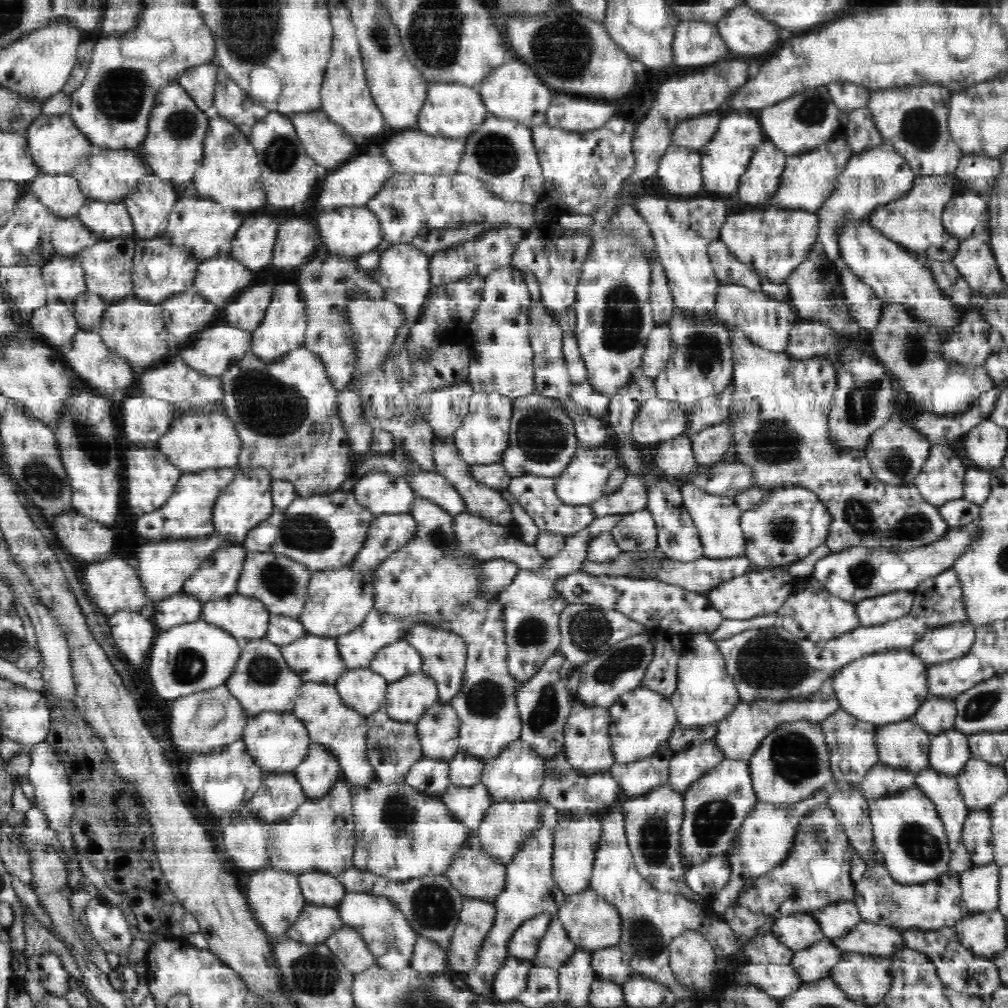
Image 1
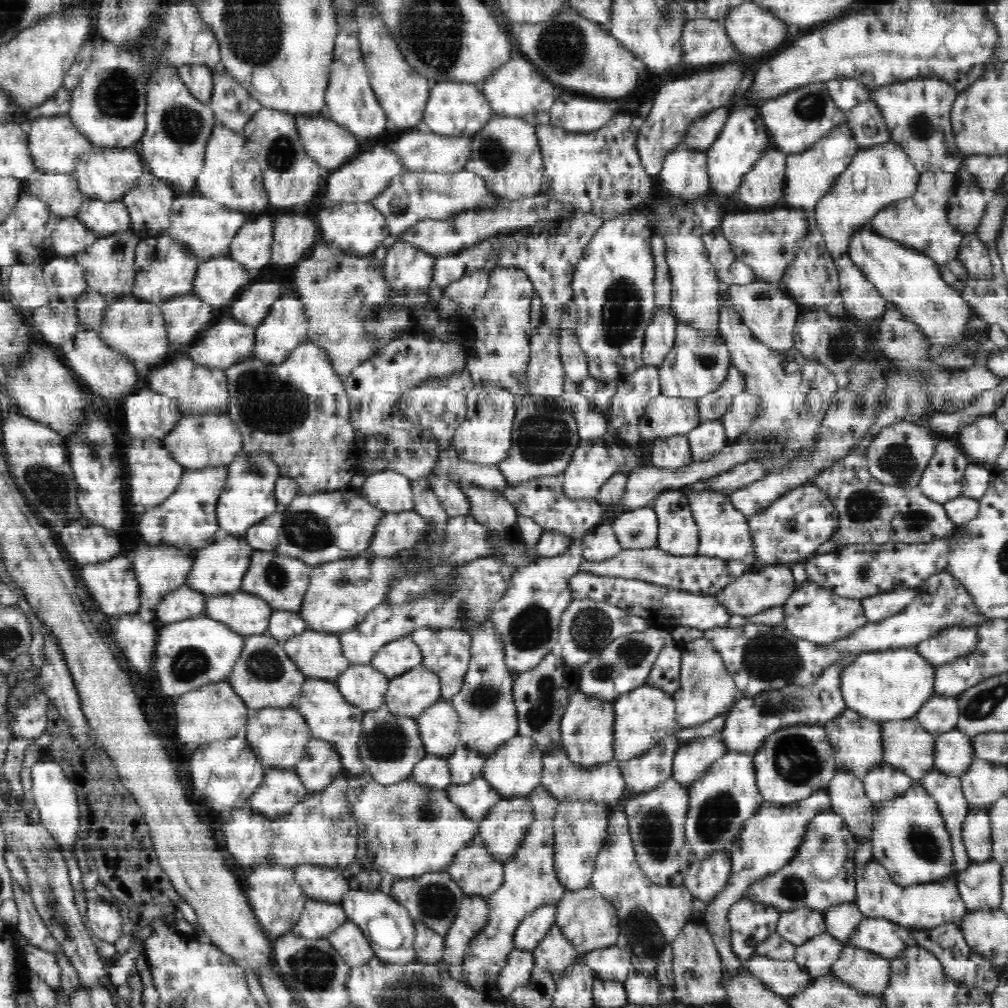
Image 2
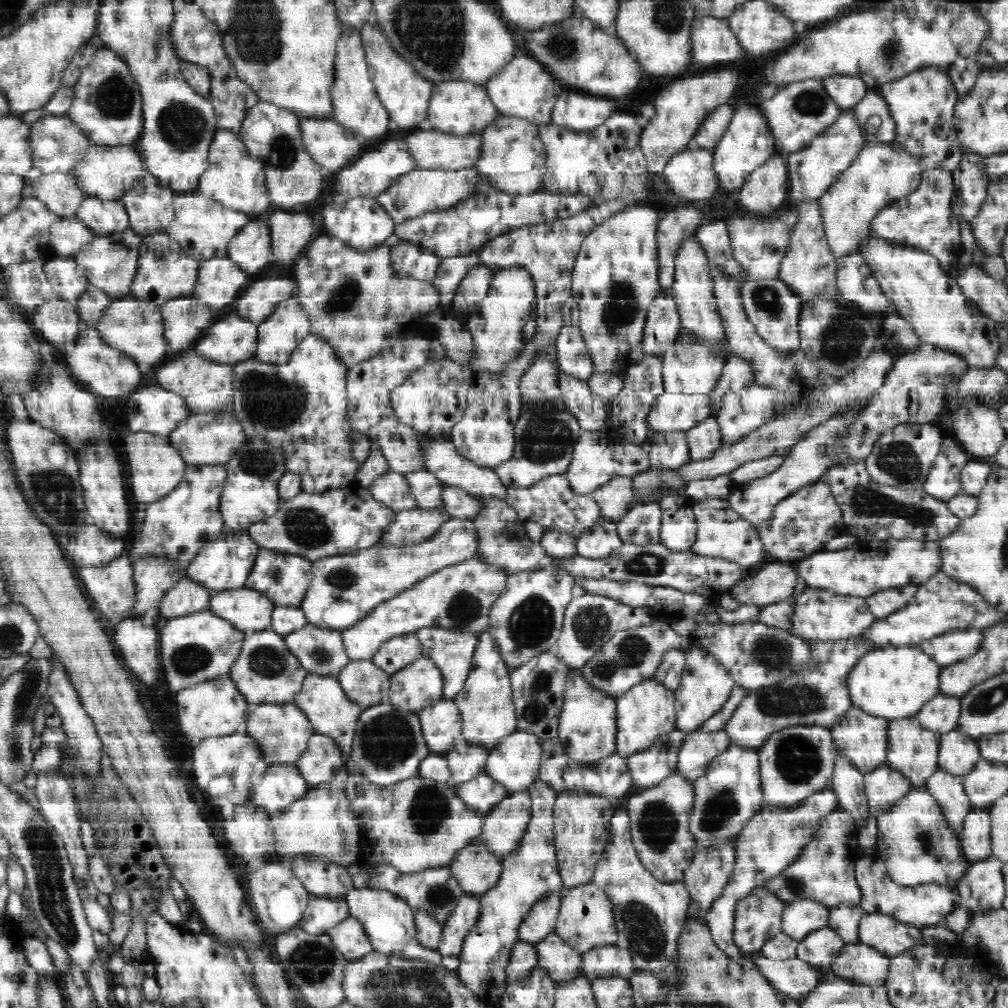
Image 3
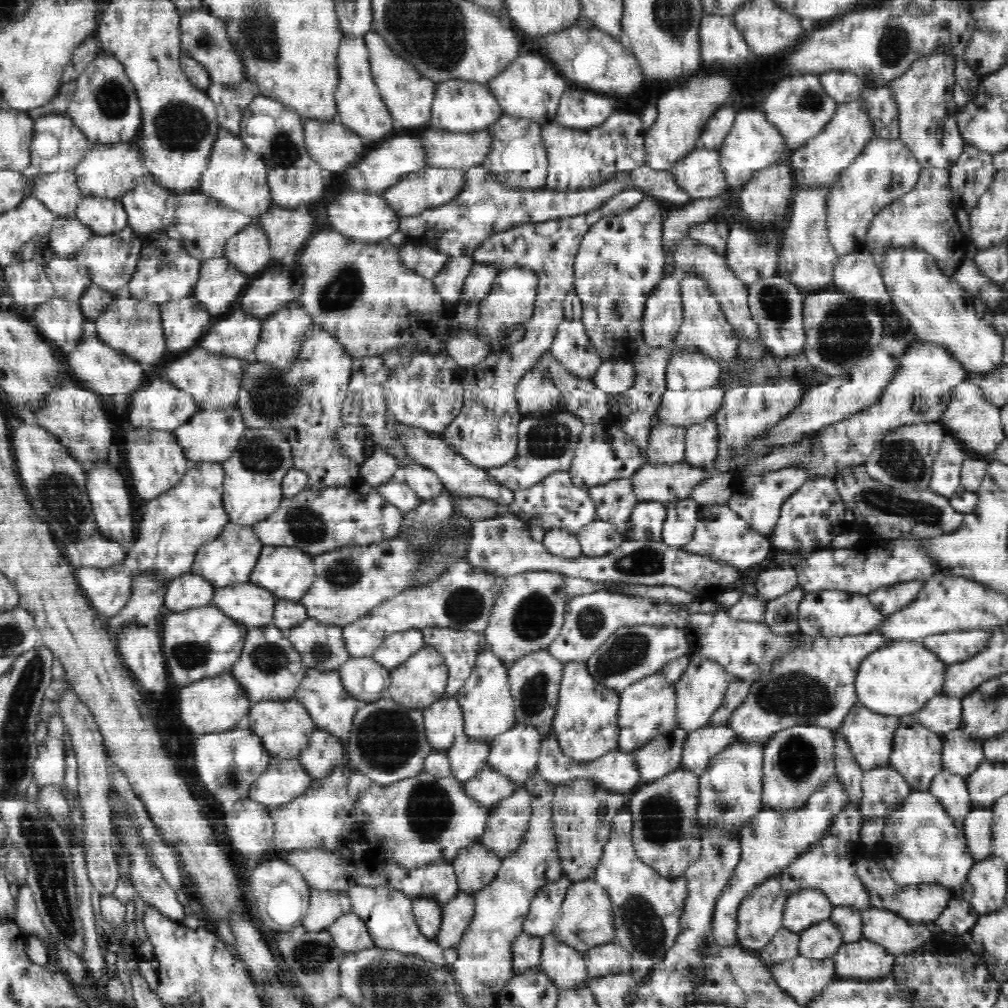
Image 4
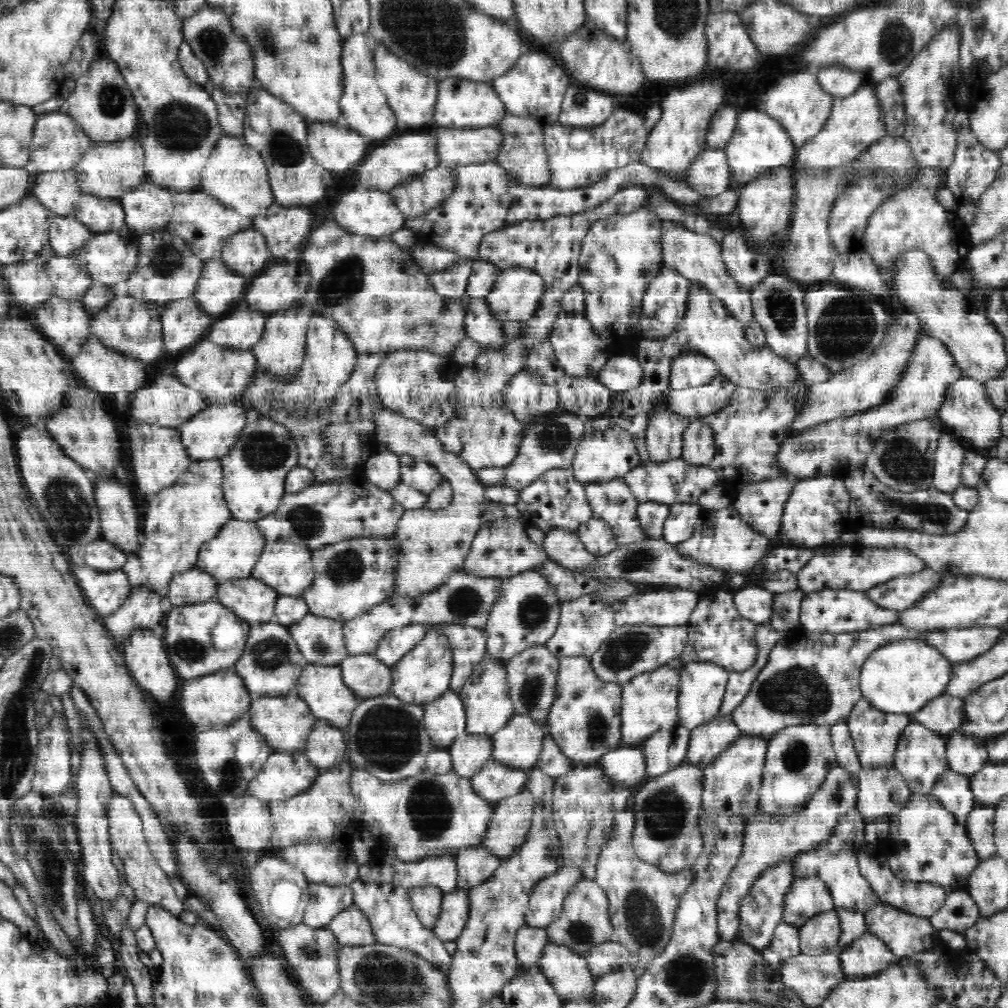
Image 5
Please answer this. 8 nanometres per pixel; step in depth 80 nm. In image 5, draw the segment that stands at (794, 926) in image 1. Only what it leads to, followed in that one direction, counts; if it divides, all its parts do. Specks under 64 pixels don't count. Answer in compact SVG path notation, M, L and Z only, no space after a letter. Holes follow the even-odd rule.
M796 878L786 893L782 920L800 929L814 915L835 907L829 887L821 878Z

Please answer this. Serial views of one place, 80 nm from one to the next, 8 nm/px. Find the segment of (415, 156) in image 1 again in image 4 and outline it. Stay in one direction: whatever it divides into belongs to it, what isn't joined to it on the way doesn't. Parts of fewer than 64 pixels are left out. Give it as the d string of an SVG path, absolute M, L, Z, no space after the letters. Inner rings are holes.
M432 129L422 137L426 147L426 166L468 169L480 165L492 149L494 137L487 129L480 131L446 131Z

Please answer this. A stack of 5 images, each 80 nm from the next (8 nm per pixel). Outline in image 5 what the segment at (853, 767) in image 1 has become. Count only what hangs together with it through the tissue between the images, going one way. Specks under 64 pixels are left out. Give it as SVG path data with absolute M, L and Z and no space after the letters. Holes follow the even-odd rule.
M860 698L854 705L851 714L847 716L847 724L850 737L854 742L858 759L864 769L872 767L892 767L894 756L898 748L898 738L902 736L910 722L914 720L913 715L893 714L880 711L872 706L865 698Z

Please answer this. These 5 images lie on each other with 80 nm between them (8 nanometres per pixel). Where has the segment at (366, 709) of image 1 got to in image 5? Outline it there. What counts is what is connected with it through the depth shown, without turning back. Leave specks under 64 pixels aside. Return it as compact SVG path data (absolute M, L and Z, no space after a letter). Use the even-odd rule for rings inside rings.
M374 653L349 654L339 665L345 685L363 699L388 694L392 669Z

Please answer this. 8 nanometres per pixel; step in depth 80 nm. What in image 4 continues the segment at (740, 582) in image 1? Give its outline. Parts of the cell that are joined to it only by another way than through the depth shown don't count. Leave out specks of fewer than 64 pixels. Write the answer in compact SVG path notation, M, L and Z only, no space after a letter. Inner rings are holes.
M768 564L768 570L759 574L756 584L757 592L765 600L774 600L774 598L778 598L798 586L797 572L792 567Z

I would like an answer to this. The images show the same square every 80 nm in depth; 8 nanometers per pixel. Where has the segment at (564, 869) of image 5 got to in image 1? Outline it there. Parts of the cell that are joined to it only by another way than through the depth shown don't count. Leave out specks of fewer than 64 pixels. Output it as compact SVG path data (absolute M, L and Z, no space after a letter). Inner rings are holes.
M536 914L534 918L522 922L522 926L513 932L508 944L509 958L522 958L534 960L538 947L546 930L549 929L550 921L554 916L552 914Z

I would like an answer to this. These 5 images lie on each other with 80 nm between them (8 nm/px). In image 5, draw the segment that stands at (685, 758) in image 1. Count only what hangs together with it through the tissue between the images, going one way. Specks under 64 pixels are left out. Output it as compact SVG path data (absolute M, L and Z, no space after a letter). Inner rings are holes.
M731 715L720 716L690 733L690 744L685 762L705 769L742 735L742 731L738 729Z

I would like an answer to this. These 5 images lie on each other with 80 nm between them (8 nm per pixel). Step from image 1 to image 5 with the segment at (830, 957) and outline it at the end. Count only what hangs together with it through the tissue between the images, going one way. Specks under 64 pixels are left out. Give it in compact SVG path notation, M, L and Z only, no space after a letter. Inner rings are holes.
M837 909L814 915L799 929L799 945L802 954L820 955L832 953L839 948L841 921Z

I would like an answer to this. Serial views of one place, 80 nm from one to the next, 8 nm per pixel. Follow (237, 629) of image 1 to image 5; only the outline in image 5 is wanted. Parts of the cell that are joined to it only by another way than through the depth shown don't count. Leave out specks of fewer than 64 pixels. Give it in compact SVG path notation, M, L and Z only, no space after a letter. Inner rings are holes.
M248 576L232 578L219 584L216 599L252 625L277 622L275 604L278 597L278 591L274 587Z

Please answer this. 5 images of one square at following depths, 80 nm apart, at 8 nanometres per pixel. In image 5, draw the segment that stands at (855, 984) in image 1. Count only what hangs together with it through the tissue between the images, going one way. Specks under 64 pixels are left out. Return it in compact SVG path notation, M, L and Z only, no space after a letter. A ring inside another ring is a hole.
M869 931L851 945L838 948L842 972L846 978L864 978L886 970L900 958L889 949L882 939Z

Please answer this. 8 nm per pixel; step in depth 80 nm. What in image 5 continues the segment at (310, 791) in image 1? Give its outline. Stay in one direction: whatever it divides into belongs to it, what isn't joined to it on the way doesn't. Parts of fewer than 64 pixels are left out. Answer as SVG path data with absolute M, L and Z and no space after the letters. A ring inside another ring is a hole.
M318 719L310 732L305 750L306 759L322 773L344 762L348 744L344 744L344 732L328 721Z

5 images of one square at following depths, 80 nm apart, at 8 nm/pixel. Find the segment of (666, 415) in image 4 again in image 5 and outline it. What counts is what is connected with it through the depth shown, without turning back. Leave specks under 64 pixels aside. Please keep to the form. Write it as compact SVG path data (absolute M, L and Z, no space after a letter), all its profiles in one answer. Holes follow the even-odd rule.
M717 375L709 384L682 390L669 389L665 396L670 410L674 414L682 414L691 423L703 415L720 412L721 408L729 404L737 387L727 378Z

